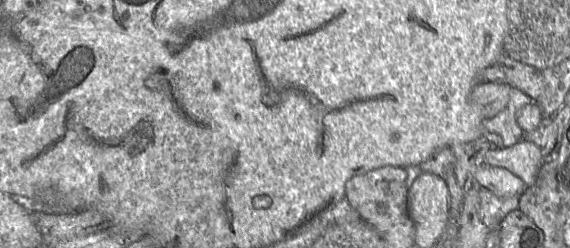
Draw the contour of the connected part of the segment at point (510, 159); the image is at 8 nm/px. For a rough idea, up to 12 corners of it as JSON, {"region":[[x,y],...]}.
{"region":[[521,139],[492,147],[484,164],[502,167],[534,185],[542,149]]}

